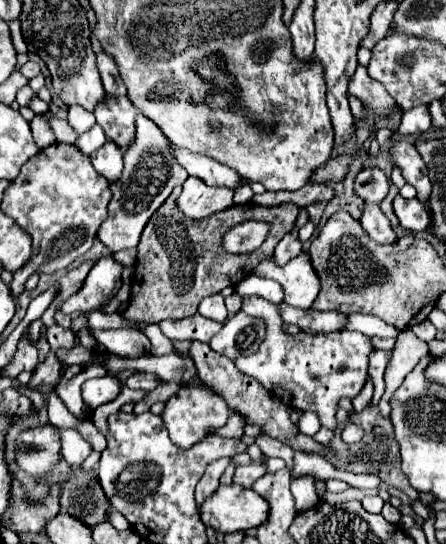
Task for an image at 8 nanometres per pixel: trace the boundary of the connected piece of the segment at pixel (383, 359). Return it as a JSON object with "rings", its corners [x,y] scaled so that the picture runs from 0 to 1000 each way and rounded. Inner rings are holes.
{"rings":[[[836,643],[832,651],[832,662],[827,662],[827,688],[836,695],[836,706],[841,706],[841,724],[836,724],[836,735],[827,746],[845,746],[850,743],[850,732],[859,728],[863,721],[863,702],[859,702],[859,684],[872,669],[872,654],[877,647],[868,643]]]}

